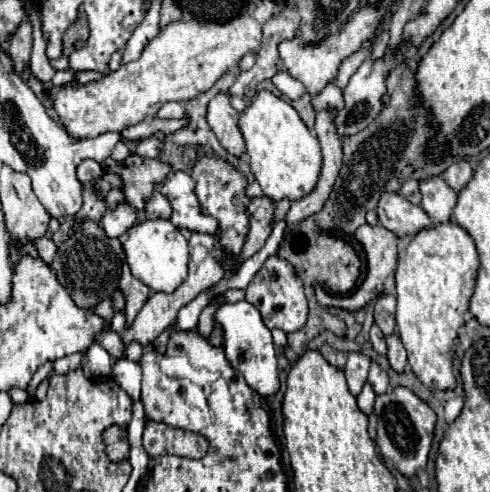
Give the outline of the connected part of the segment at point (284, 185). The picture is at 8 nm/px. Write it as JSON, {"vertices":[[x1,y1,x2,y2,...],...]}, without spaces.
{"vertices":[[270,91,258,93,246,111,240,113,240,131,246,139,252,175,260,183,266,197,272,201,296,201,306,197,316,187,322,167,320,143,308,133,306,125,290,103,272,95]]}

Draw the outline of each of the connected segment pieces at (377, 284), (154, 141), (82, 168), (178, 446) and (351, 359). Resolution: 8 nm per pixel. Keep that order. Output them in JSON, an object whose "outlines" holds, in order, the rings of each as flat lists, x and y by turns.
{"outlines":[[[362,225,354,233,354,237,358,239,358,243,362,245,362,249,366,253,366,277,364,277,364,283,354,291,354,295,344,295,340,299,318,299,318,303,322,307,338,307,338,309,346,309,346,311,358,311,358,309,362,309,368,301,372,301,372,299,376,299,376,297,382,295,386,277,392,275,394,269,396,269,396,255,398,255,396,247,398,247,400,239,392,231,388,231,388,229,380,227,380,225,376,225,376,227]],[[146,137,136,143,136,155,140,155,140,157,156,159,160,155,160,151,162,151,162,141,158,137]],[[84,159,78,167,76,167,76,177,80,183,88,183,92,179,96,179,98,175,102,175,102,167,100,163,92,161,92,159]],[[150,421,150,425,146,423,144,435,146,437,166,437,166,453,172,453,172,455,200,459,208,451,208,443,202,435,196,435,186,429,170,427,166,423,154,423,154,421]],[[348,353,348,363,344,369,350,393,354,397,358,397,358,393,362,391,366,377,368,377,368,367,370,367,370,359,364,357,362,353]]]}

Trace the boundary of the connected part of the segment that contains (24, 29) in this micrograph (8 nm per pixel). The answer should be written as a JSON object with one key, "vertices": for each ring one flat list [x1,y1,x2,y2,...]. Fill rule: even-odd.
{"vertices":[[28,21,20,23,16,33,8,41,8,53,14,61,14,69,22,73,28,67,30,61,30,51,32,51,32,25]]}

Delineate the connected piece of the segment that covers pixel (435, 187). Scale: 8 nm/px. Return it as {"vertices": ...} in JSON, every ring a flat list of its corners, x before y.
{"vertices":[[442,177,422,181,420,191,422,191,422,209,430,215,430,219,436,225,450,221,458,195,446,185,446,181,442,181]]}

